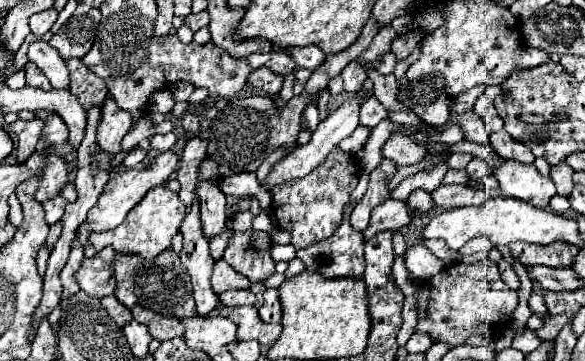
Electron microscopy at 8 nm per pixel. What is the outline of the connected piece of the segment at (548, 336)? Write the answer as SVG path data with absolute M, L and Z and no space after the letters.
M565 312L553 314L551 318L547 318L547 322L543 324L543 328L539 330L539 336L541 336L543 340L553 340L553 338L557 338L559 330L561 330L567 322L569 322L569 314L565 314Z

